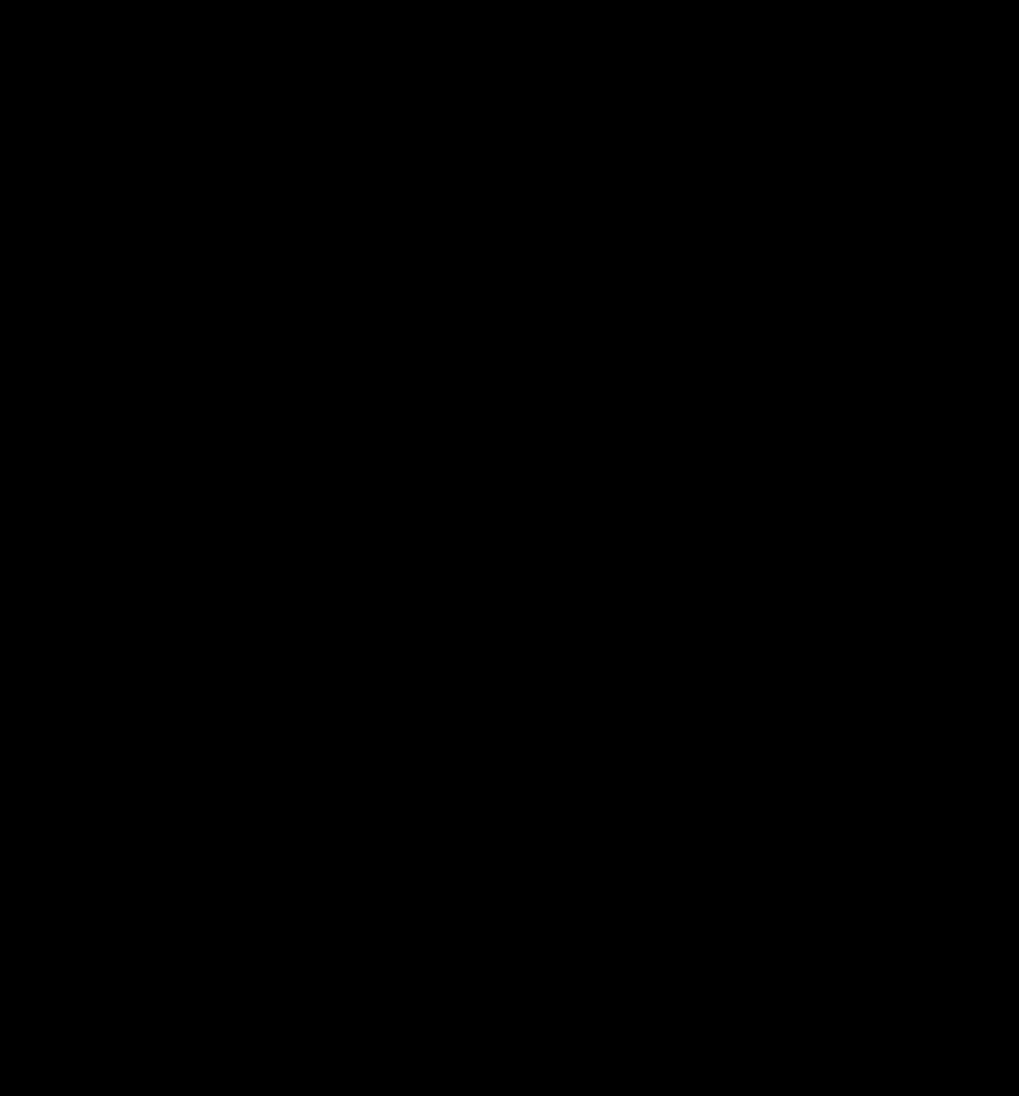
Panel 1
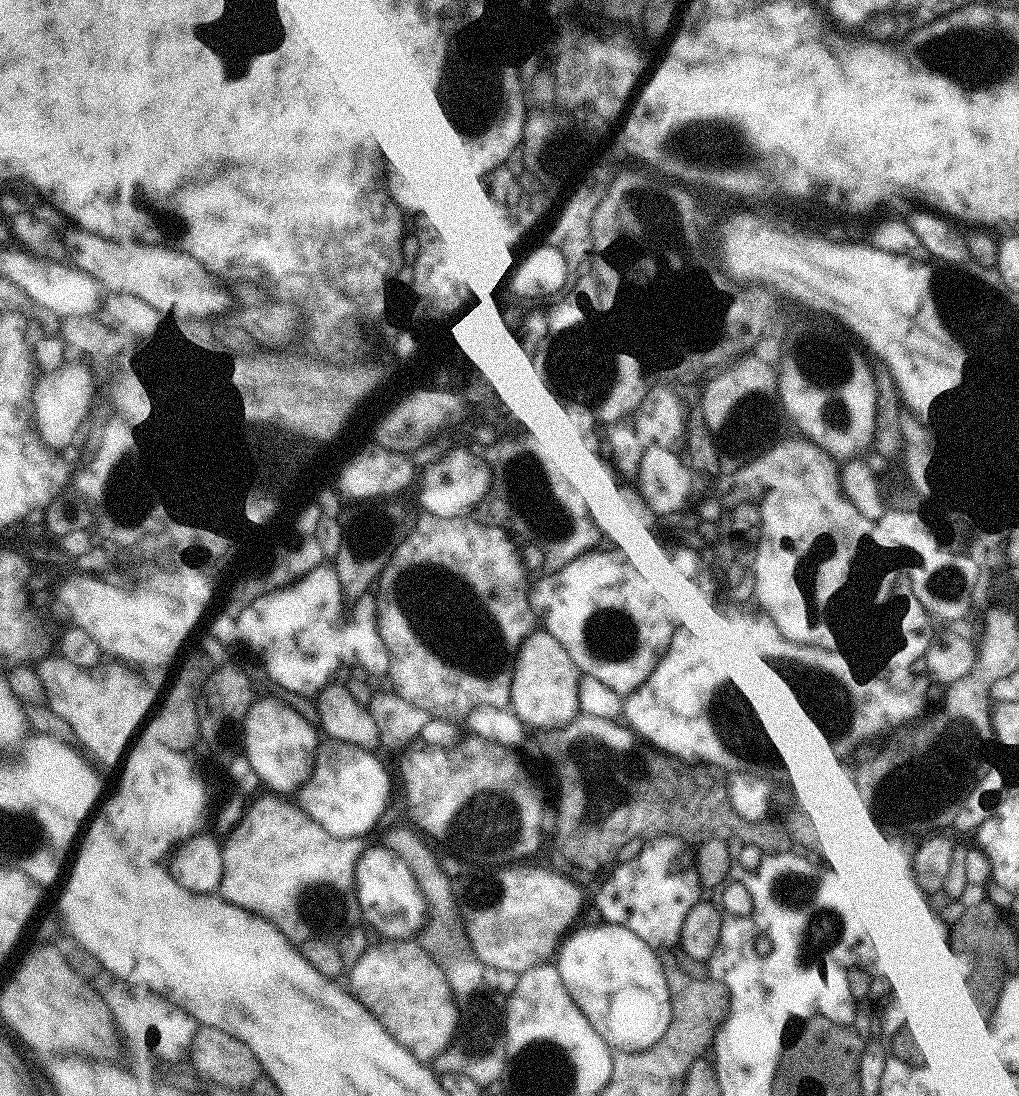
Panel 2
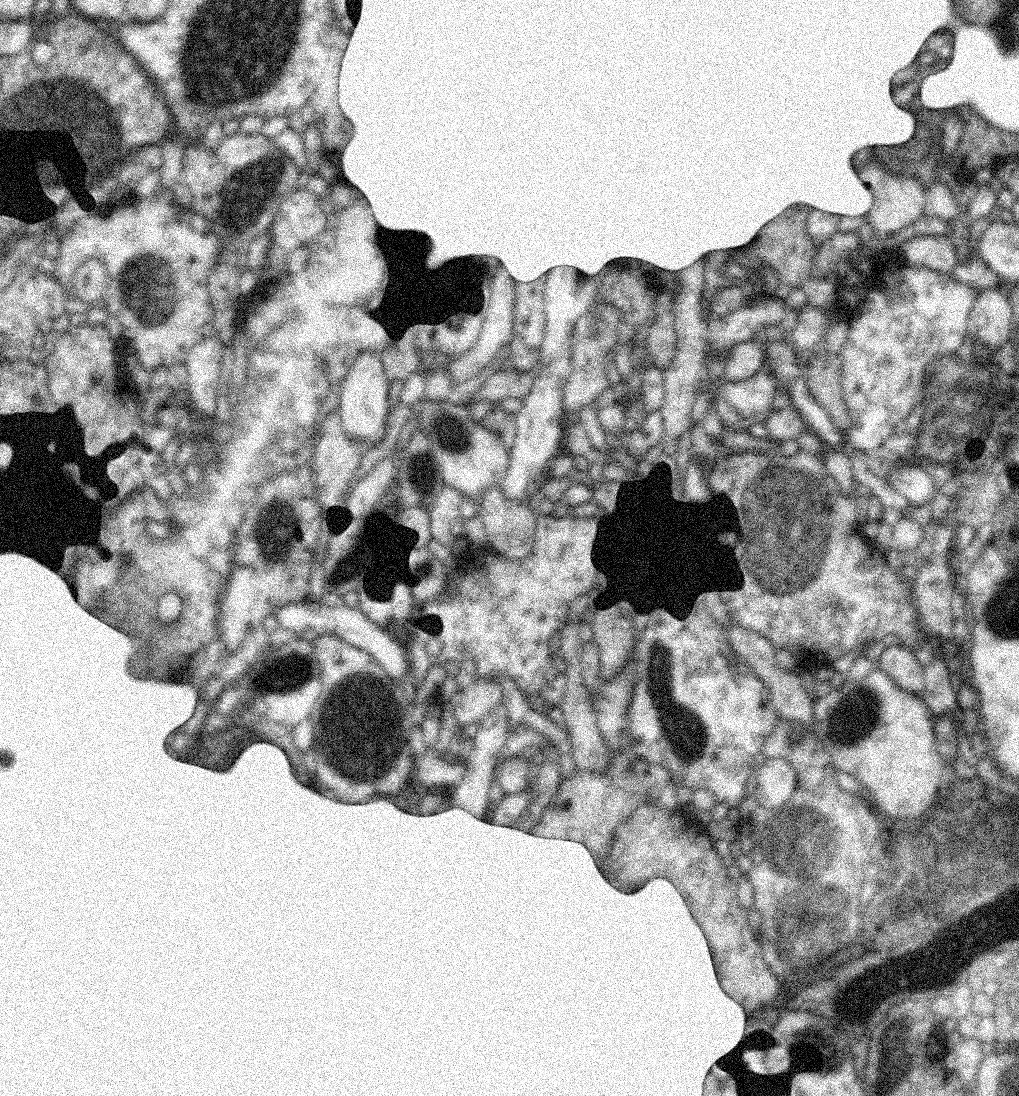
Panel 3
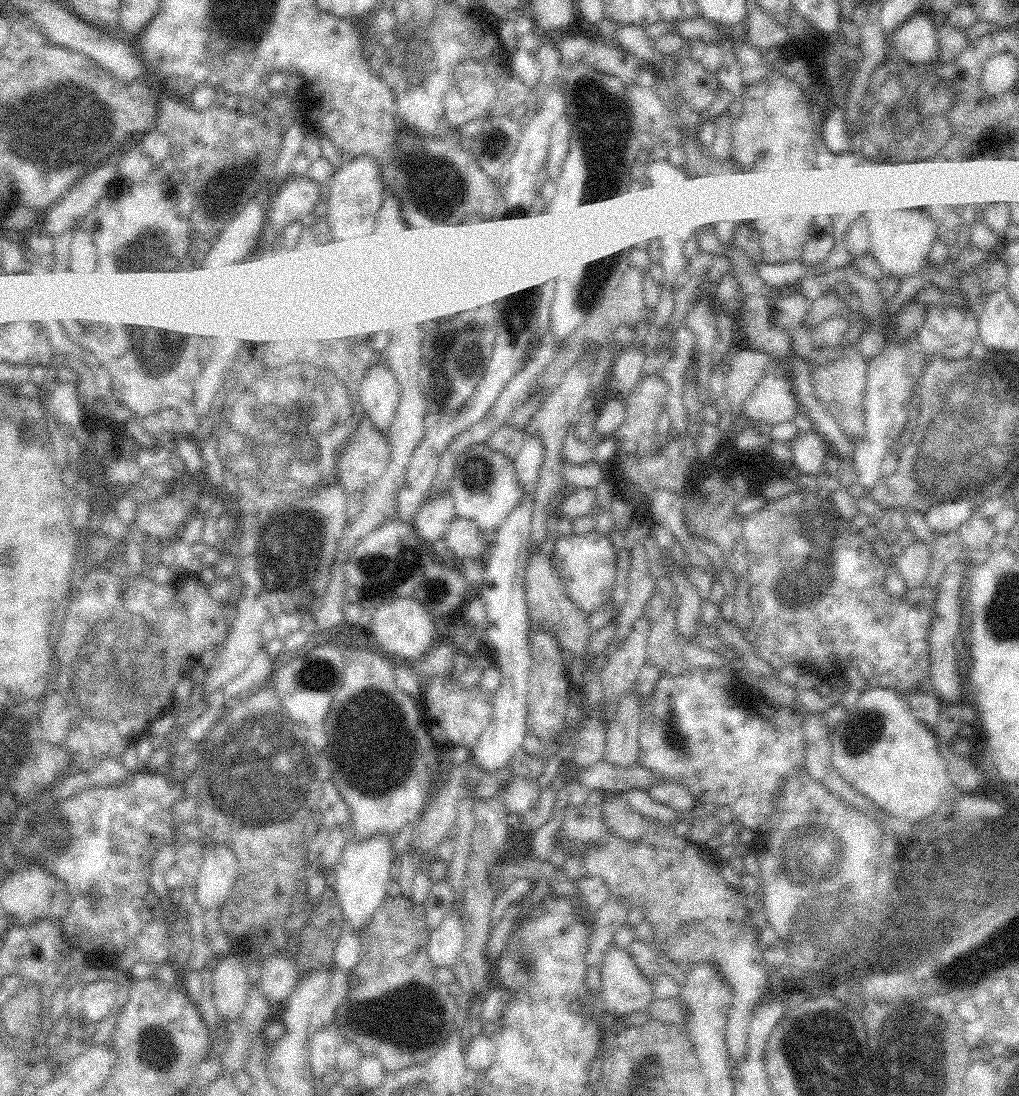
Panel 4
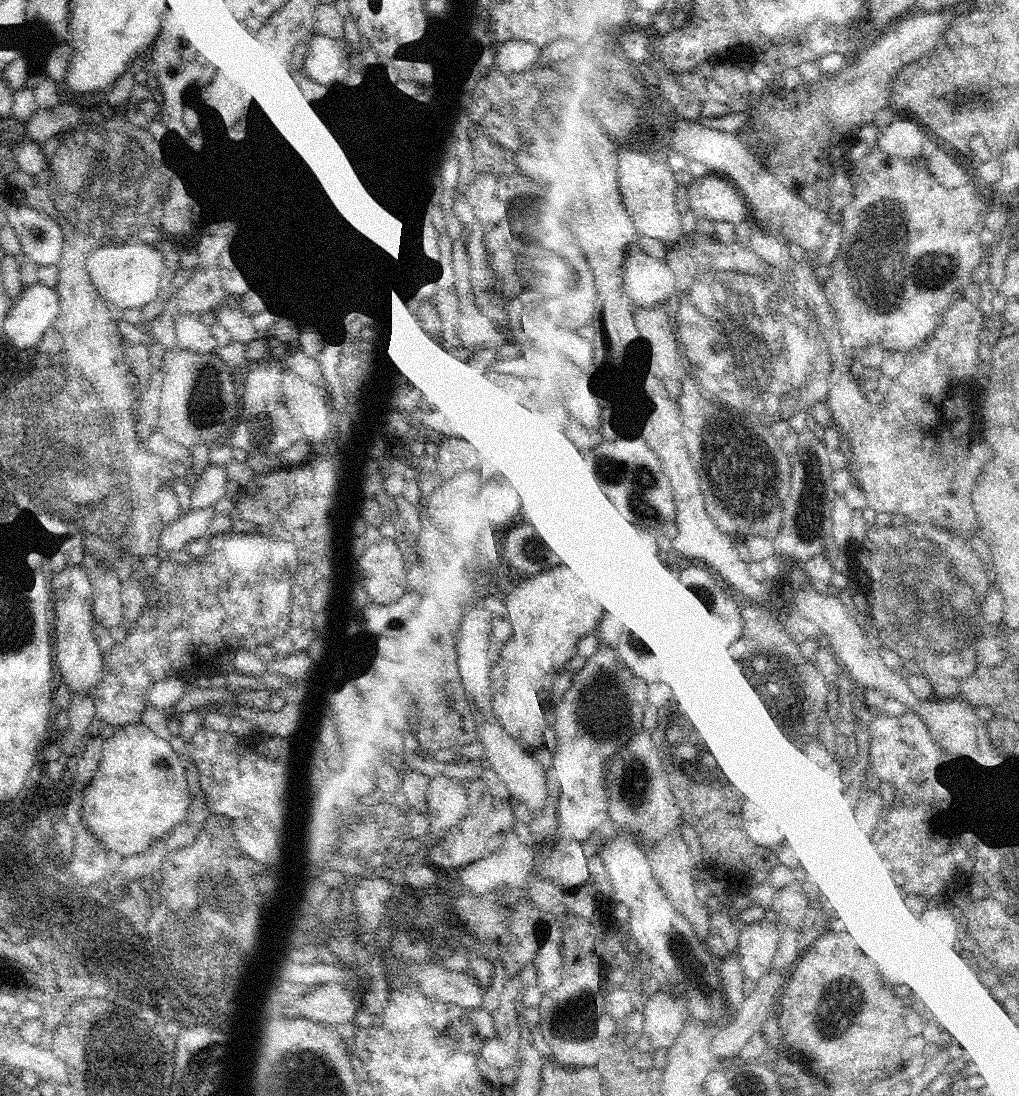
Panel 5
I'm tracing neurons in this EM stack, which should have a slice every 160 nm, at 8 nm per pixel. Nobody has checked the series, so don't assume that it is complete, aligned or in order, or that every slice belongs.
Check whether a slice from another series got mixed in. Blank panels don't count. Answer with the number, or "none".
2

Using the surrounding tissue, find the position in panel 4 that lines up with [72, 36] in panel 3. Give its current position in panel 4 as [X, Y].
[62, 21]

